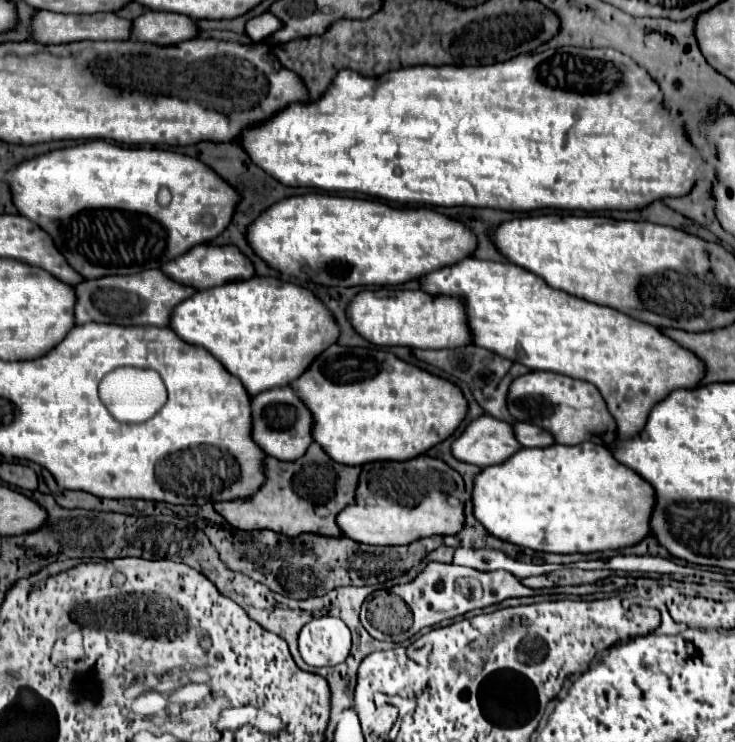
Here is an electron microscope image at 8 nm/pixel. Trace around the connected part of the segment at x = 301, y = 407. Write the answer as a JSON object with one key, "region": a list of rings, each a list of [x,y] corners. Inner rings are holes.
{"region":[[[275,387],[269,391],[263,391],[251,399],[253,409],[253,439],[259,447],[265,449],[271,457],[277,457],[281,461],[295,461],[305,455],[307,447],[313,443],[313,417],[307,405],[301,401],[301,397],[295,393],[295,389],[287,387]]]}

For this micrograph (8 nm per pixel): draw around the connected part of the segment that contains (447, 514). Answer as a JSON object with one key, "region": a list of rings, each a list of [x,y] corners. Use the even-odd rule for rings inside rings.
{"region":[[[427,455],[409,461],[377,461],[363,465],[357,499],[337,517],[343,533],[367,545],[409,545],[423,537],[457,535],[465,521],[461,475],[441,459]],[[393,499],[417,499],[417,507]]]}

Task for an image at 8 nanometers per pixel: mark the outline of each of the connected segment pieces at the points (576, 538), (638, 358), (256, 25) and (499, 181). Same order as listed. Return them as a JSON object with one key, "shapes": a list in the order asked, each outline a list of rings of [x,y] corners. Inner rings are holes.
{"shapes":[[[[595,443],[521,449],[505,463],[483,469],[473,487],[473,513],[491,535],[545,553],[595,553],[633,547],[651,535],[653,505],[655,491],[651,483],[619,463],[609,449]]],[[[467,257],[467,261],[459,261],[421,277],[421,289],[429,295],[451,295],[465,299],[475,345],[491,349],[511,361],[519,361],[529,369],[553,371],[593,383],[617,419],[619,441],[635,439],[643,431],[655,403],[663,401],[675,389],[695,389],[707,373],[705,363],[695,357],[695,353],[663,335],[659,327],[641,323],[619,313],[617,309],[593,305],[591,301],[583,301],[575,295],[553,289],[543,283],[539,275],[529,273],[527,269],[521,269],[513,263],[495,263]]],[[[265,13],[261,17],[255,17],[247,23],[247,35],[253,39],[253,41],[263,41],[267,37],[271,37],[277,29],[281,29],[281,21],[271,15],[271,13]]],[[[559,47],[559,49],[547,49],[541,53],[533,53],[533,55],[519,55],[511,61],[505,63],[495,63],[495,65],[485,65],[485,67],[453,67],[453,65],[443,65],[443,67],[407,67],[407,69],[399,69],[399,71],[389,71],[377,79],[365,79],[355,71],[347,71],[343,69],[337,77],[335,77],[335,85],[331,87],[331,93],[327,93],[327,97],[321,97],[319,101],[311,101],[307,105],[291,105],[291,109],[285,109],[283,113],[279,113],[279,117],[275,117],[275,121],[267,121],[267,125],[263,125],[263,129],[251,129],[251,133],[247,133],[247,141],[241,141],[245,151],[249,153],[249,157],[261,167],[267,169],[267,173],[271,173],[273,177],[279,177],[279,181],[283,181],[285,185],[291,187],[315,187],[315,189],[323,189],[323,191],[355,191],[355,193],[363,193],[369,197],[379,197],[379,199],[387,199],[387,201],[397,201],[397,203],[429,203],[433,207],[455,207],[455,205],[469,205],[469,207],[491,207],[491,209],[501,209],[501,211],[535,211],[535,209],[581,209],[581,211],[639,211],[645,209],[647,205],[651,205],[653,201],[665,199],[665,197],[683,197],[687,195],[695,183],[701,179],[701,175],[705,173],[703,167],[703,157],[699,153],[699,149],[691,143],[691,139],[687,137],[685,131],[685,123],[679,115],[675,115],[673,111],[669,111],[667,107],[663,107],[663,93],[657,85],[657,81],[641,67],[637,65],[631,57],[615,51],[615,49],[579,49],[579,47]]]]}

